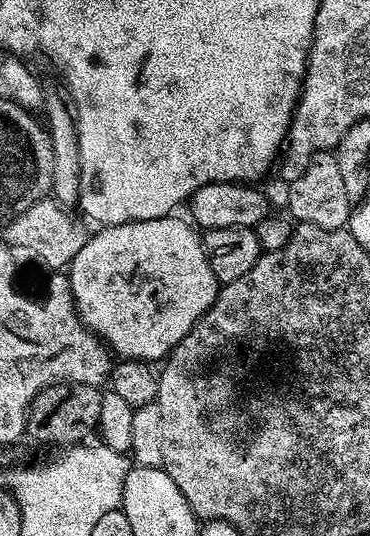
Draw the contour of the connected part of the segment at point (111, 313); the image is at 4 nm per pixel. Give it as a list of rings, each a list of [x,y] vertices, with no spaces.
[[[169,215],[121,225],[105,225],[97,228],[89,236],[82,251],[74,255],[67,274],[72,298],[76,301],[76,311],[80,320],[117,358],[149,363],[167,358],[172,348],[214,303],[218,282],[214,271],[210,271],[204,242],[201,234],[185,221],[180,215]]]

